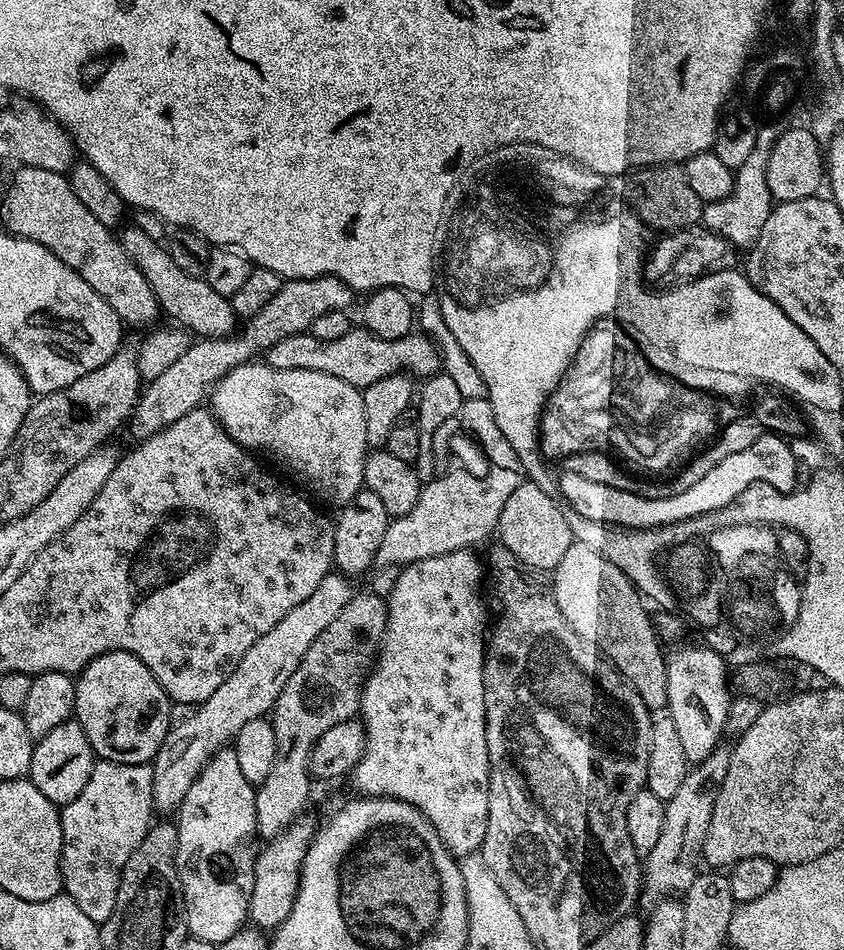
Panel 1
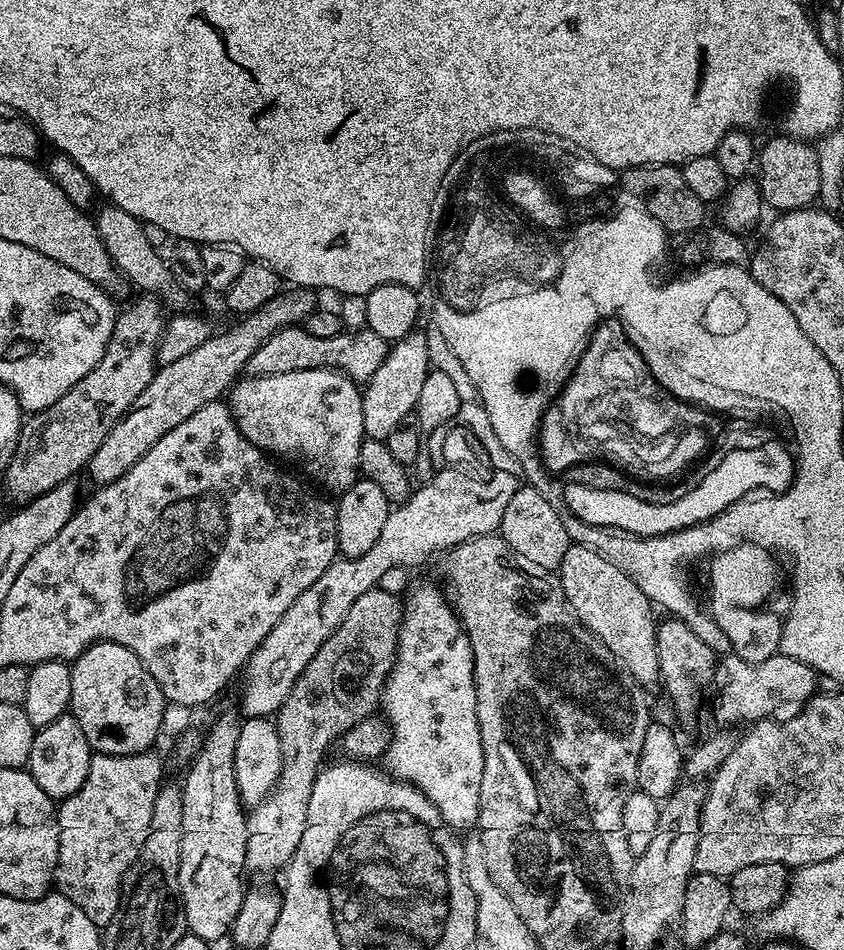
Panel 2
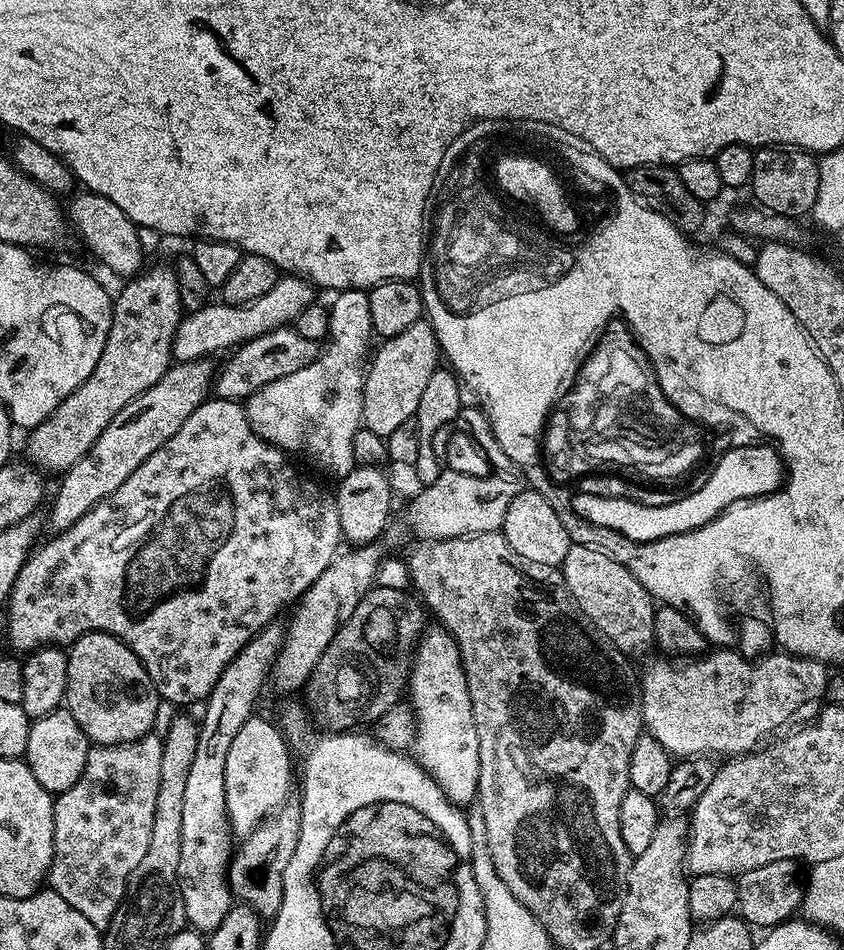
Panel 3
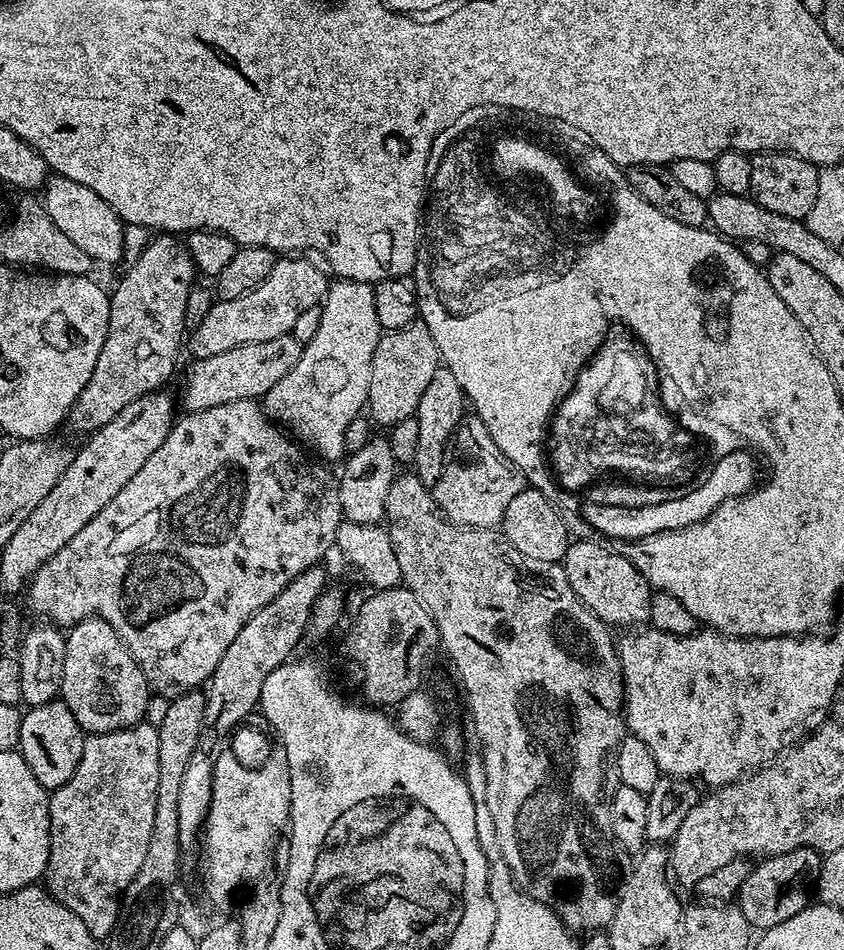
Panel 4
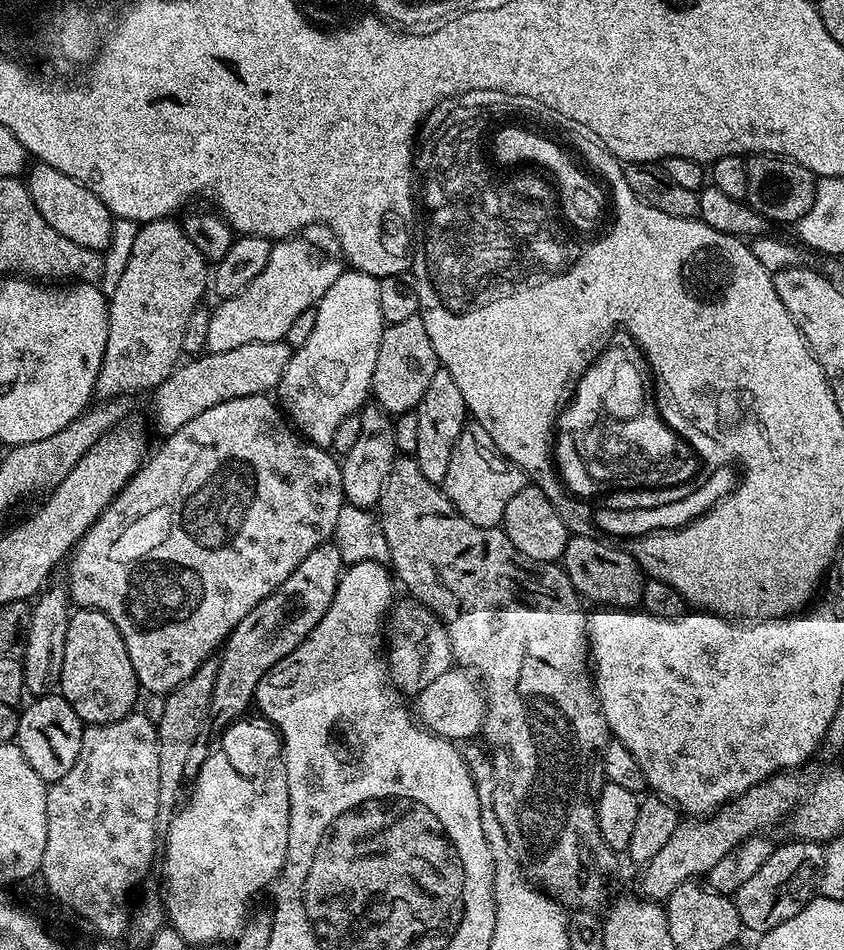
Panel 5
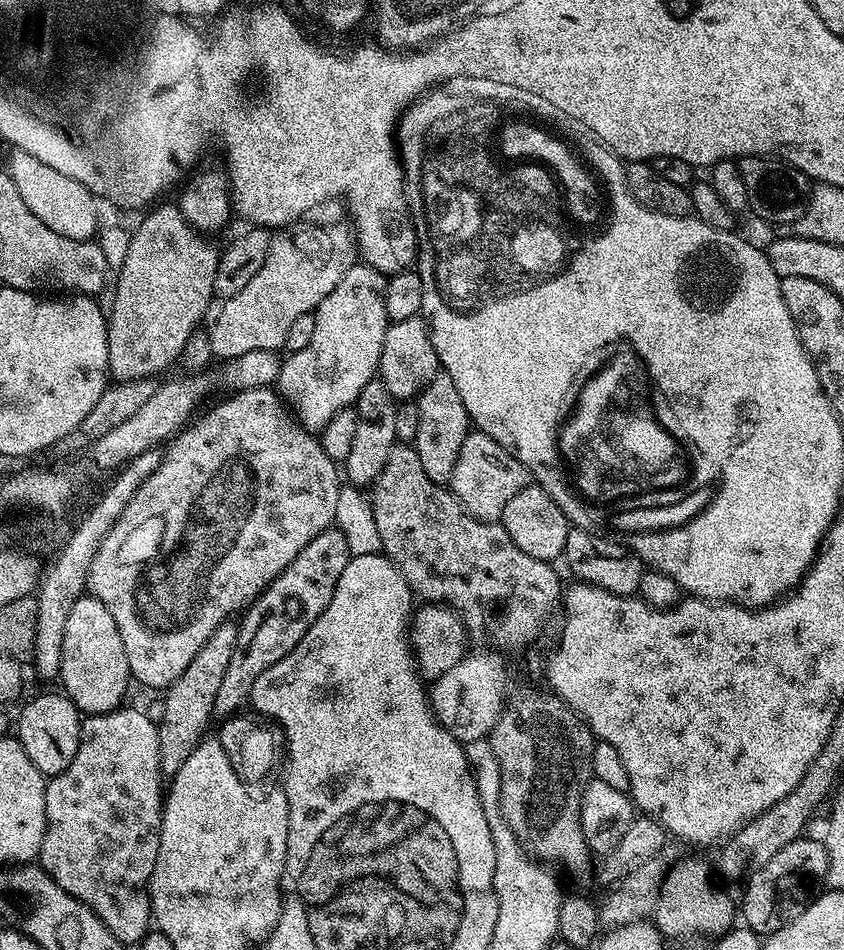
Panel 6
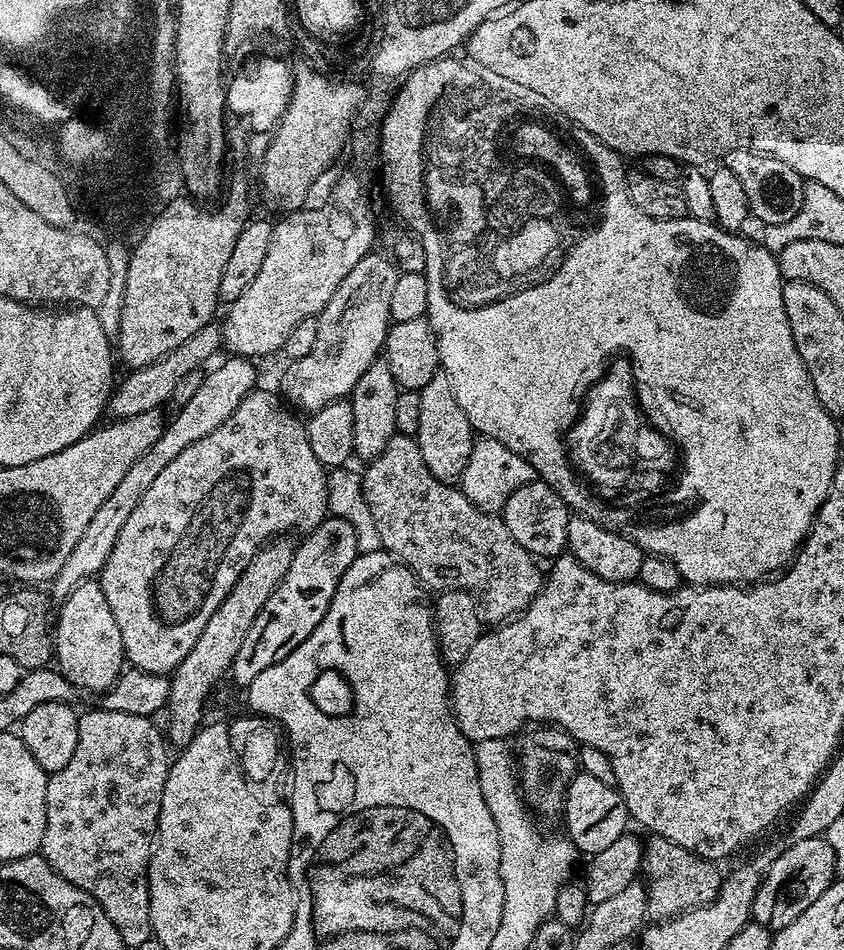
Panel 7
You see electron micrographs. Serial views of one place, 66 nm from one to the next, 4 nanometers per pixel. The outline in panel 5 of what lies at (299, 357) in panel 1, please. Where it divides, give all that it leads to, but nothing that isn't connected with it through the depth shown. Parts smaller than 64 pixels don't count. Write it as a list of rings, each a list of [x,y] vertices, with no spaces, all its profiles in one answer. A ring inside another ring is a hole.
[[[287,339],[250,342],[246,346],[237,346],[235,350],[208,352],[189,359],[189,364],[181,363],[154,390],[153,396],[156,397],[152,400],[152,412],[156,415],[156,428],[161,437],[182,430],[190,418],[198,418],[198,414],[210,410],[210,406],[218,406],[218,402],[271,393],[280,385],[282,374],[286,374],[293,351]]]

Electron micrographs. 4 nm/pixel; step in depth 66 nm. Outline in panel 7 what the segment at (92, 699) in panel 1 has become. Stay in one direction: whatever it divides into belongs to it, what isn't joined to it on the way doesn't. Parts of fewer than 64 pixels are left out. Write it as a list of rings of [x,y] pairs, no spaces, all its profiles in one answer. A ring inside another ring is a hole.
[[[95,579],[78,586],[78,590],[74,590],[74,594],[67,596],[59,605],[58,615],[54,620],[54,664],[71,682],[72,687],[81,693],[103,694],[115,684],[121,672],[125,671],[122,630],[118,630],[118,622],[114,622],[114,614],[110,611],[110,602],[106,602],[106,594],[102,594],[102,586]]]

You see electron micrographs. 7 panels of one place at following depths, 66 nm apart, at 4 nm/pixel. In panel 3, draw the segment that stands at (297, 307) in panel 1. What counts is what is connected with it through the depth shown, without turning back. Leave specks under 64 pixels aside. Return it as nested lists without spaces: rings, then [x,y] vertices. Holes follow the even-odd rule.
[[[208,358],[173,363],[166,374],[150,386],[150,390],[138,394],[138,398],[114,414],[110,426],[98,434],[94,446],[90,446],[90,450],[86,450],[86,454],[63,473],[61,480],[64,481],[52,500],[52,524],[56,532],[64,532],[74,526],[82,514],[89,512],[98,502],[110,498],[110,494],[114,494],[114,490],[118,490],[118,486],[122,486],[122,482],[126,482],[126,478],[130,478],[130,474],[134,474],[134,470],[138,470],[138,466],[154,454],[154,450],[178,434],[182,422],[186,422],[186,418],[190,418],[190,414],[194,414],[194,410],[198,410],[198,406],[202,406],[213,391],[218,368],[212,363]]]

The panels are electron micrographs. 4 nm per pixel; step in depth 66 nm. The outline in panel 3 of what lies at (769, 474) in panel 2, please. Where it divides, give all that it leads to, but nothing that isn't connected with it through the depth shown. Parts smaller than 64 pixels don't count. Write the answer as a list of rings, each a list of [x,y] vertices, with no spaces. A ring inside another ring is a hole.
[[[744,448],[744,452],[724,456],[724,464],[716,468],[716,476],[678,502],[667,503],[666,506],[646,506],[630,498],[602,498],[601,495],[576,492],[572,496],[572,509],[578,518],[590,522],[590,526],[614,530],[614,534],[622,534],[634,542],[654,542],[658,538],[698,530],[698,526],[704,526],[704,520],[708,520],[716,508],[724,508],[728,500],[736,500],[736,496],[752,496],[752,492],[768,492],[776,480],[780,480],[780,464],[776,464],[776,456],[772,456],[768,448]]]

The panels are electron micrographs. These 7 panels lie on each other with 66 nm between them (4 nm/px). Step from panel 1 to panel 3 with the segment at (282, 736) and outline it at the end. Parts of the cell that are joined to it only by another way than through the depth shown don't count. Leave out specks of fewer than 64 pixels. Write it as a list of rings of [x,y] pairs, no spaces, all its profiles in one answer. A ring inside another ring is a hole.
[[[373,586],[354,606],[354,614],[334,634],[326,654],[318,658],[318,666],[308,676],[308,683],[302,689],[302,695],[308,699],[306,708],[325,725],[330,732],[347,732],[355,729],[363,720],[374,722],[386,714],[394,705],[401,703],[408,687],[408,675],[412,673],[412,657],[421,635],[426,627],[425,609],[421,601],[408,590],[390,590]],[[286,802],[272,815],[267,816],[251,835],[245,837],[235,853],[228,870],[228,882],[233,897],[246,903],[260,913],[261,917],[271,918],[278,914],[282,906],[284,871],[294,858],[294,846],[298,846],[300,829],[300,806],[296,802]]]

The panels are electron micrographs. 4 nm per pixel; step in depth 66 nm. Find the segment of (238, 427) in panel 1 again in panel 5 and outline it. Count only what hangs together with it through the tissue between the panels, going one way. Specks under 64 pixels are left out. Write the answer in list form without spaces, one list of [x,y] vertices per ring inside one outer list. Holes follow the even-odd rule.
[[[341,271],[340,277],[334,282],[334,286],[330,286],[328,293],[325,294],[323,298],[321,298],[320,303],[316,305],[314,334],[310,334],[307,344],[303,344],[302,347],[293,351],[292,357],[290,358],[290,366],[286,366],[286,374],[282,374],[280,385],[274,389],[275,395],[278,397],[279,407],[282,409],[285,417],[291,421],[296,431],[299,432],[309,444],[316,444],[319,448],[328,448],[334,442],[334,430],[338,430],[342,418],[355,416],[361,408],[365,407],[366,401],[370,396],[372,375],[374,374],[372,344],[368,344],[368,336],[352,336],[352,284],[344,284],[344,280],[348,280],[348,276],[344,271]]]

